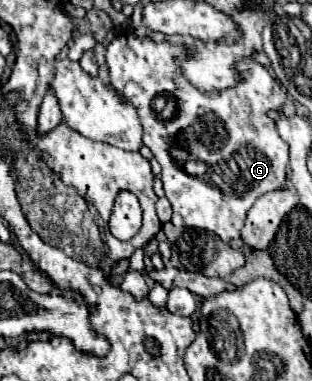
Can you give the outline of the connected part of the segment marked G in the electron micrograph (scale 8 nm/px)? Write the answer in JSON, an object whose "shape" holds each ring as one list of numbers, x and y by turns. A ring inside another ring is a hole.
{"shape":[[123,33,123,35,115,37,115,39,109,43,109,47,107,47,109,77,111,77,111,85,113,85,117,91,121,91,121,93,127,97,127,101,131,101,131,103,135,105,135,109,137,109,137,113,139,113,139,119,141,119,141,123,143,123,143,143,153,151,153,157,159,161,159,165,161,165,161,169,163,169,161,181,163,181,165,197,167,197,169,203,173,205,171,223,177,225,177,227,193,227,193,229,211,231,211,233,219,235,223,241,231,241,231,239,239,237,241,227,243,227,245,217,247,217,247,211,253,207,253,203,255,203,261,195,265,195,267,191,275,191,275,189,279,189,279,187,285,183,285,171,287,171,287,163,289,163,289,147,287,147,287,143,279,137,279,133,275,131,275,123,273,123,273,119,269,117,269,113,277,111,277,109,283,105,283,101,287,99,287,95,285,95,285,89,281,87,281,83,279,83,275,77,271,77,269,71,267,71,263,65,255,63,253,59,241,59,241,61,237,61,237,71,241,73,241,81,239,81,233,89,227,89,227,91,221,91,221,93,215,93,215,95,207,95,207,93,203,93,203,91,199,91,197,87,191,87,191,83,187,83,187,79,185,79,185,75,183,75,183,69,181,69,183,59,187,59,187,55,191,55,191,47,187,47,185,43,179,43,179,45,169,43,169,41,159,41,159,43,157,43,157,41,151,41,151,39,147,39,147,37,137,37,137,35,133,35,133,33],[189,161,205,163,205,173,201,173,201,175,191,175,191,173,187,173,185,165,187,165]]}

